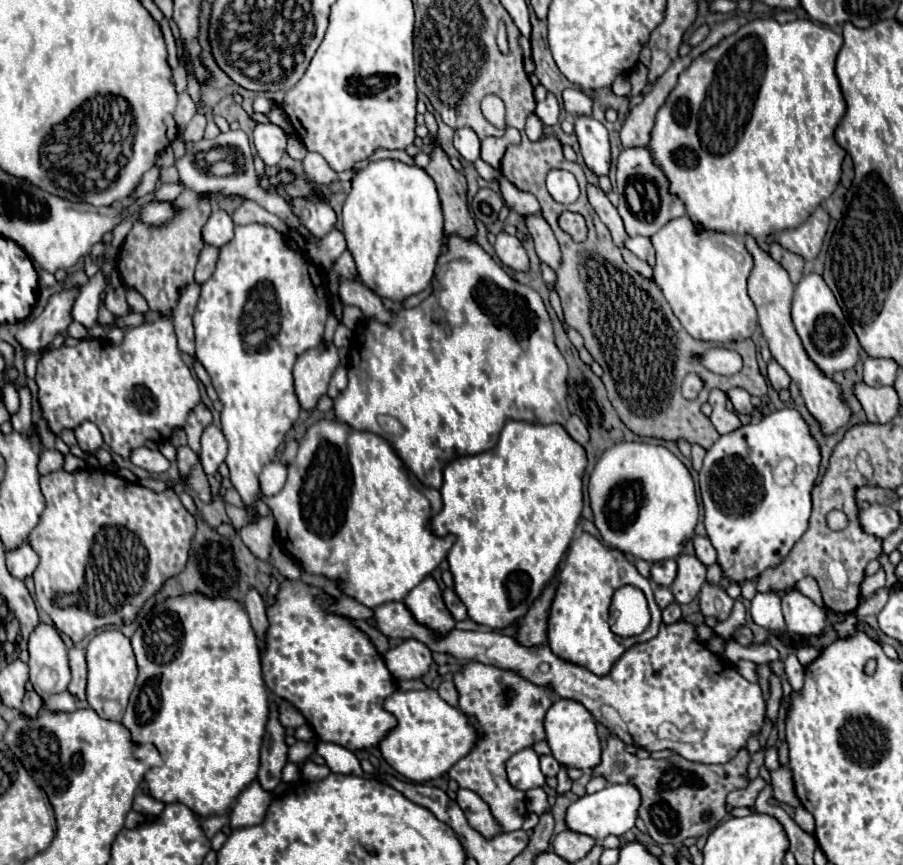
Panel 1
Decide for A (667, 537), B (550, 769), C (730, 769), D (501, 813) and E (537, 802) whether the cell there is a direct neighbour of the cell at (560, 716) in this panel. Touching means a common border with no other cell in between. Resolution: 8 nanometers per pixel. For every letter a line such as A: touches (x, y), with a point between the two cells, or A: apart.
A: apart
B: touches (555, 758)
C: touches (600, 757)
D: touches (544, 717)
E: apart

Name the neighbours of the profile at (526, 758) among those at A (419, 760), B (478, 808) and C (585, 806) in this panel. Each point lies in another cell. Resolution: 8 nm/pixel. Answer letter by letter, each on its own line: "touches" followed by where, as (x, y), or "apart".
A: apart
B: apart
C: apart

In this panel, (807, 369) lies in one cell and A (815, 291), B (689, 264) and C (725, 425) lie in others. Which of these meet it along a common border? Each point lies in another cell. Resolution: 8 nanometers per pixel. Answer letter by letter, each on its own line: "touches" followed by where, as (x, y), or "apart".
A: touches (800, 338)
B: touches (748, 280)
C: apart

